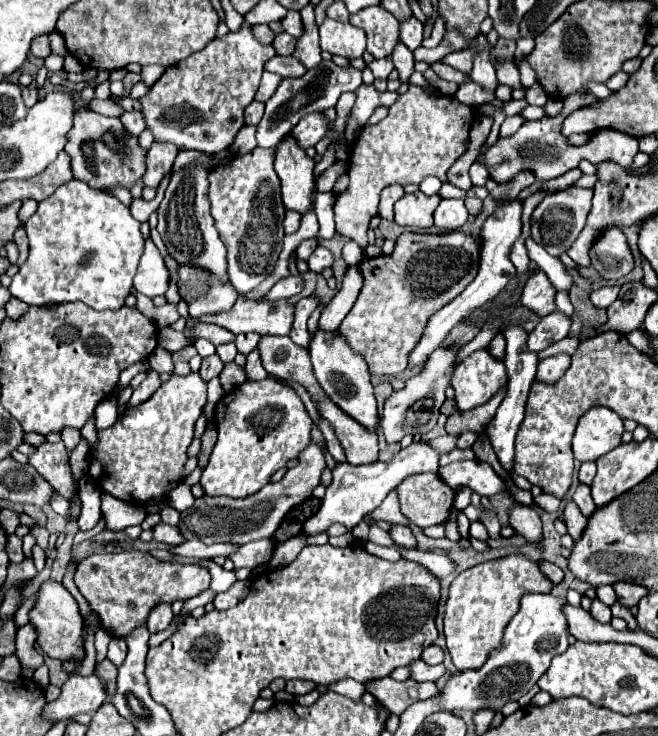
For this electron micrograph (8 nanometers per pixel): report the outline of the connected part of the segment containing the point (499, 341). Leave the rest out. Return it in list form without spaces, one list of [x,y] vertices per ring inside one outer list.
[[[498,333],[488,346],[489,352],[499,360],[505,356],[506,340],[502,333]]]

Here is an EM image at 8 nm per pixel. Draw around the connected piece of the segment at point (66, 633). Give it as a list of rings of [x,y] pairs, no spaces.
[[[46,580],[40,590],[36,592],[36,604],[30,610],[30,624],[36,628],[38,634],[38,648],[58,660],[68,660],[68,656],[84,656],[84,650],[80,648],[80,634],[82,634],[82,616],[78,610],[78,602],[74,596],[62,586],[62,582]]]

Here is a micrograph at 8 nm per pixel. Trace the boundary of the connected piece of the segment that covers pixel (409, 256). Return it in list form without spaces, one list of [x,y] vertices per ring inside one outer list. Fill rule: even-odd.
[[[404,232],[392,254],[360,262],[364,284],[338,332],[356,354],[364,356],[372,376],[398,376],[406,370],[406,356],[420,340],[432,312],[454,300],[474,280],[476,264],[476,236]]]

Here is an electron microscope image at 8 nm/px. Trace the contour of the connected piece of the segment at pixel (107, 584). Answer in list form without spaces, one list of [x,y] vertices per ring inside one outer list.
[[[148,552],[92,554],[84,558],[74,574],[74,582],[90,608],[100,616],[102,628],[112,636],[126,636],[136,624],[142,624],[152,606],[158,602],[188,600],[204,592],[210,584],[210,572],[200,566],[160,562]]]

